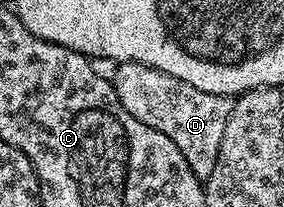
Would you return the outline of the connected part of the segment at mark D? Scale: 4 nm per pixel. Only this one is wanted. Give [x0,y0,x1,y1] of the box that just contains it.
[114,63,234,180]

